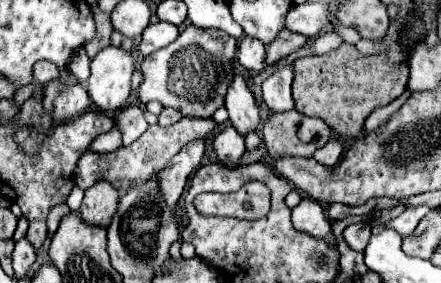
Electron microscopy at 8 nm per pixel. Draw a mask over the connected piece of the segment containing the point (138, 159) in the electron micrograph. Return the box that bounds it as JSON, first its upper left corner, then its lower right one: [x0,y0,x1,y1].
[74,117,216,193]

